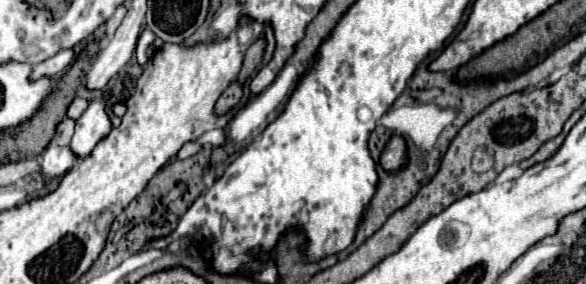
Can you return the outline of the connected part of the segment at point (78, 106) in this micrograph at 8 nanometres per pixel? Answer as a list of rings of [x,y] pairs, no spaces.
[[[75,97],[75,99],[73,99],[73,103],[69,105],[67,115],[69,115],[69,117],[73,117],[73,119],[79,119],[79,117],[81,117],[81,113],[87,109],[87,105],[89,105],[89,101],[87,101],[87,99]]]

